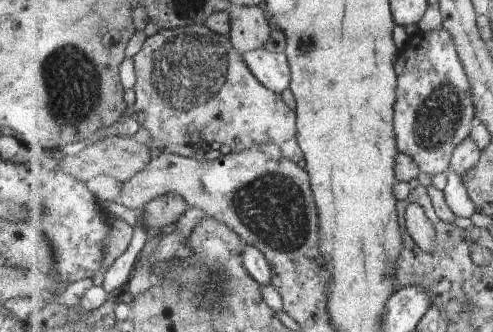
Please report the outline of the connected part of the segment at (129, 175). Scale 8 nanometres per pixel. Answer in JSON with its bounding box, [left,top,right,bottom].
[61,136,153,183]

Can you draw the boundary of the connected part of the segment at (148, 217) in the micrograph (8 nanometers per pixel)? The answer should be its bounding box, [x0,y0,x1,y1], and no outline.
[139,193,188,233]

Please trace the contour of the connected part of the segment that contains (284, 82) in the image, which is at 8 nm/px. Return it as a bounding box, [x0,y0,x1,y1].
[244,47,292,95]

